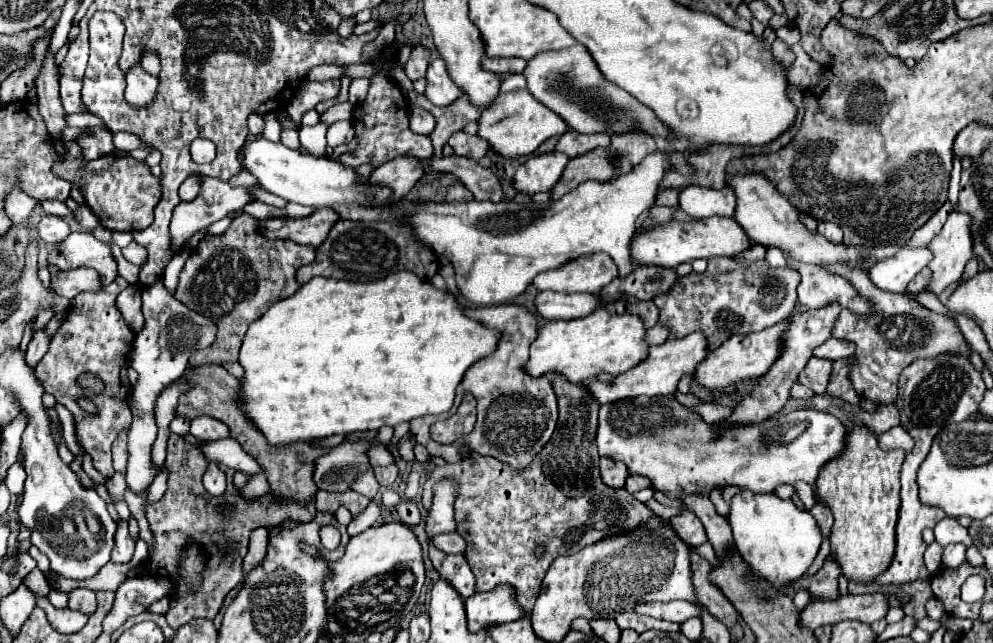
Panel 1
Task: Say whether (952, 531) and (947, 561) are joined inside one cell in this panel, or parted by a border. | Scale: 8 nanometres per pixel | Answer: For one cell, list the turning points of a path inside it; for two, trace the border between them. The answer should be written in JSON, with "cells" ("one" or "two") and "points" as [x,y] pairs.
{"cells":"two","points":[[944,547],[947,547],[951,544],[963,543],[964,545],[966,545],[968,550]]}

